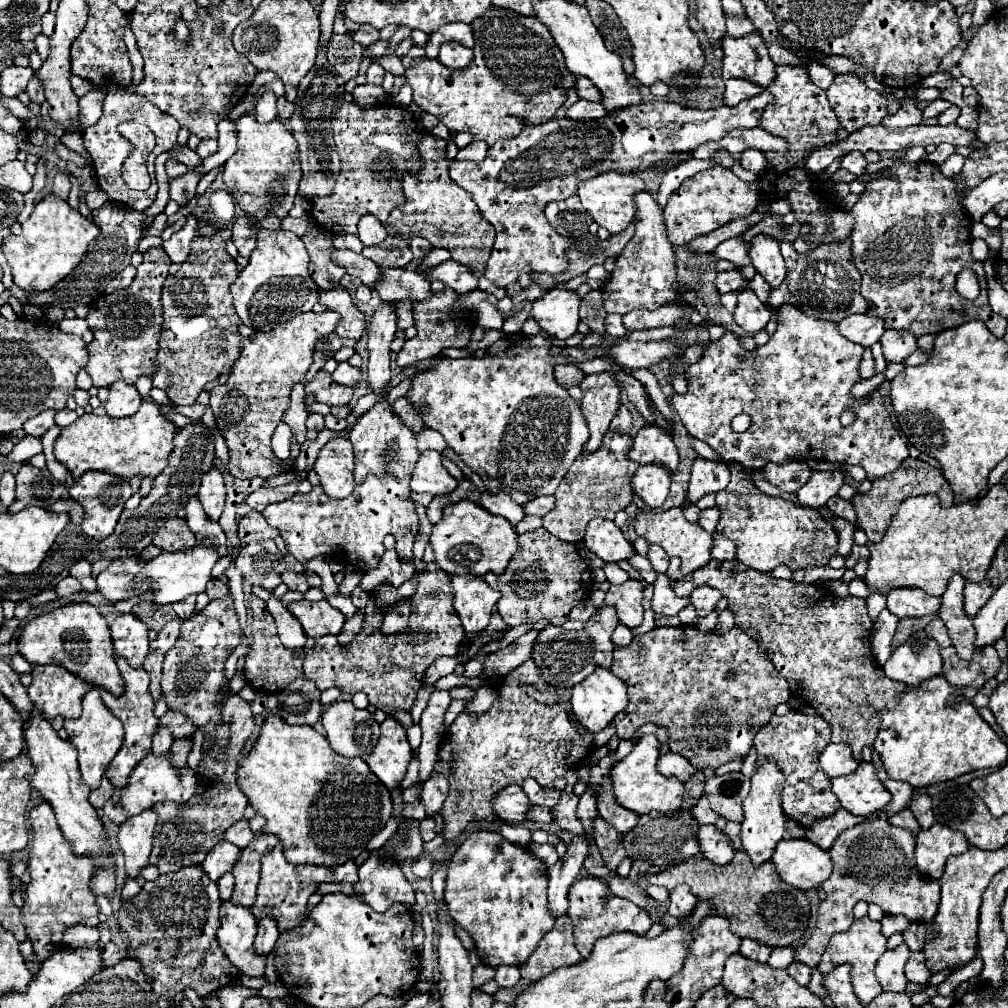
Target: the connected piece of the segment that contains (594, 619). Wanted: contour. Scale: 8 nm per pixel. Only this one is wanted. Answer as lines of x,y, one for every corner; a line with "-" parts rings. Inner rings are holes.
613,607
597,609
585,623
565,621
563,625
547,625
535,639
531,659
539,665
539,675
553,687
573,687
581,683
595,667
611,667
613,663
613,643
611,633
619,619

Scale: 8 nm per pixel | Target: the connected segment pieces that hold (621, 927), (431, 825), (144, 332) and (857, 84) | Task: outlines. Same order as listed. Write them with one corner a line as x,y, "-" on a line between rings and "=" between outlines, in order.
587,877
587,879
575,881
569,887
567,899
569,899
567,915
573,921
575,945
577,945
577,949
579,949
583,959
589,957
589,953
593,949
593,943
597,939
601,939
601,937
607,937
607,935
613,935
613,933
619,933
619,931
645,935
651,929
651,925
653,925
653,921
651,921
651,917
649,917
649,913
645,909
641,909
639,905
635,905
635,903
631,903
627,899
611,895
609,887
601,879
595,879
595,877
=
421,819
419,821
419,831
421,831
421,839
423,841
431,841
435,837
435,821
433,819
=
151,247
137,267
137,275
127,289
95,299
85,317
93,331
93,341
87,345
89,361
85,371
91,375
95,387
107,387
117,379
135,383
137,377
151,377
157,371
155,353
159,353
159,335
163,325
161,289
171,265
163,247
=
837,75
827,89
829,103
849,133
865,125
879,125
887,115
887,101
881,93
865,87
857,75

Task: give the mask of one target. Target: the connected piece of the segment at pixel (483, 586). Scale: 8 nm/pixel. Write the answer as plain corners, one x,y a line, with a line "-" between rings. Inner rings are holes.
473,575
453,577
451,585
455,591
453,605
467,637
479,635
481,631
487,629
501,593
497,589
491,589
481,577

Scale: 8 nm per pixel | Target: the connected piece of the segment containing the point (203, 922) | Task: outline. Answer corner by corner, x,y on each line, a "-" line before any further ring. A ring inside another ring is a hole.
201,865
159,875
157,881
147,881
139,895
131,897
127,905
121,905
117,921
119,927
129,933
129,957
139,959
143,971
153,979
153,991
159,997
171,999
175,993
189,987
203,999
213,991
227,987
239,975
217,943
219,891
217,883
203,873
-
129,905
139,909
141,921
129,919

